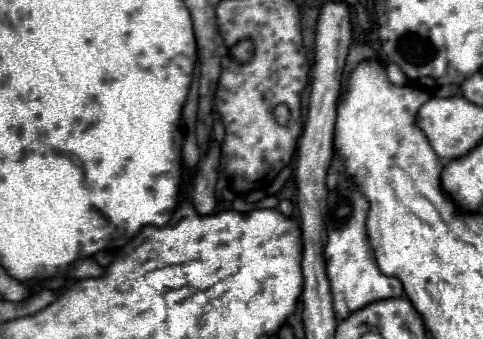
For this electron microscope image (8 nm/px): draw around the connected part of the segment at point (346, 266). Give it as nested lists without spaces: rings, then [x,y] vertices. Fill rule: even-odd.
[[[341,178],[339,184],[329,194],[329,210],[327,210],[327,246],[325,246],[325,260],[327,260],[327,276],[331,282],[333,292],[333,308],[339,320],[345,320],[351,312],[385,298],[397,298],[403,294],[403,284],[399,278],[385,276],[377,262],[373,248],[367,238],[367,210],[369,202],[361,196],[355,184],[349,178]]]

